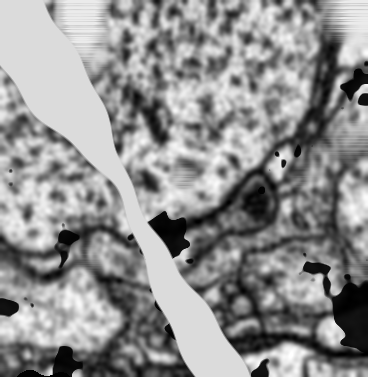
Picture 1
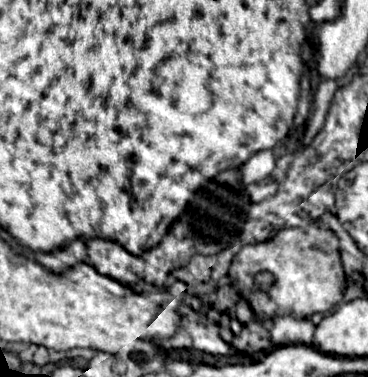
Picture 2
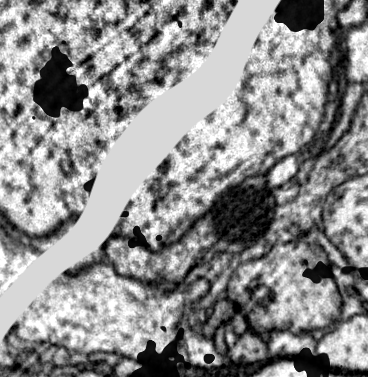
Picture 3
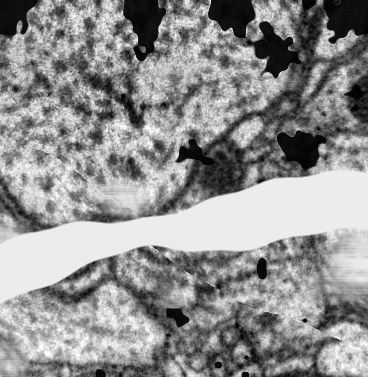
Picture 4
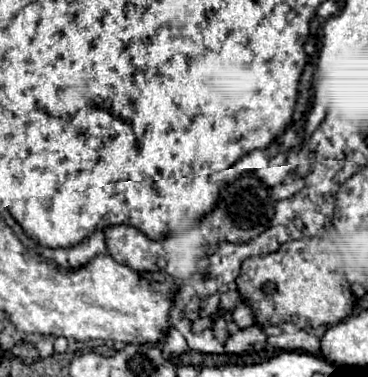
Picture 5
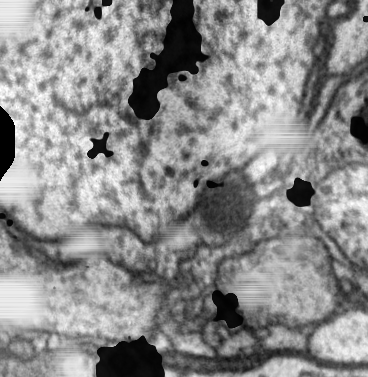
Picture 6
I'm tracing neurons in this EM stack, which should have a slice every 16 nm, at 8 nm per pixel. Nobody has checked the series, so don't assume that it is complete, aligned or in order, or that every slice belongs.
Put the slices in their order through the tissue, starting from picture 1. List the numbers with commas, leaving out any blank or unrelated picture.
1, 4, 5, 6, 2, 3

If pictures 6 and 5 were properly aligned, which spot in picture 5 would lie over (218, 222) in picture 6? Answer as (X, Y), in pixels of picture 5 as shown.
(243, 222)

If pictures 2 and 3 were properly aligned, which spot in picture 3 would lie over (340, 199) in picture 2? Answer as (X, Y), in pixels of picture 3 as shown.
(327, 212)

